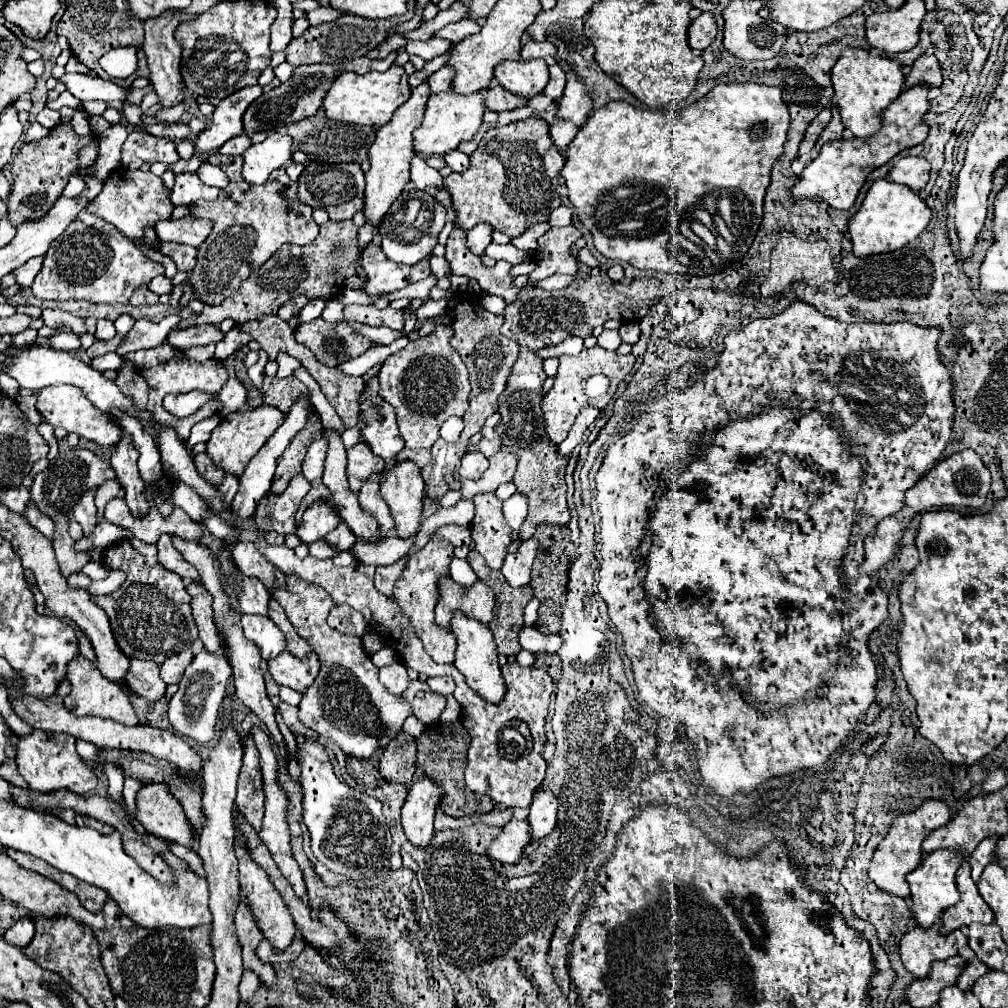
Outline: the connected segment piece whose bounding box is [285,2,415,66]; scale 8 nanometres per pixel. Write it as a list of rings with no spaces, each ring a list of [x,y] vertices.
[[[415,2],[409,4],[409,12],[405,12],[403,16],[393,16],[393,18],[385,18],[385,20],[367,20],[367,18],[361,18],[361,16],[341,16],[339,20],[309,28],[303,36],[291,40],[289,46],[285,48],[287,62],[293,64],[293,66],[319,64],[319,62],[325,62],[325,64],[349,62],[349,60],[365,56],[367,52],[377,48],[387,38],[387,30],[393,28],[393,24],[407,22],[413,16],[415,16]]]

